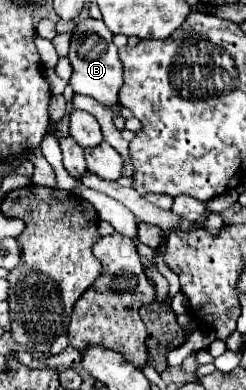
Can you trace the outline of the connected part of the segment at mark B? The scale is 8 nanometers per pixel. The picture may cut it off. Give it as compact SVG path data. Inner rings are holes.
M89 17L77 23L71 39L69 59L73 65L69 85L73 87L75 93L93 97L97 103L105 107L113 107L119 103L119 91L123 87L123 63L117 55L117 47L113 45L113 33L105 27L103 21Z

